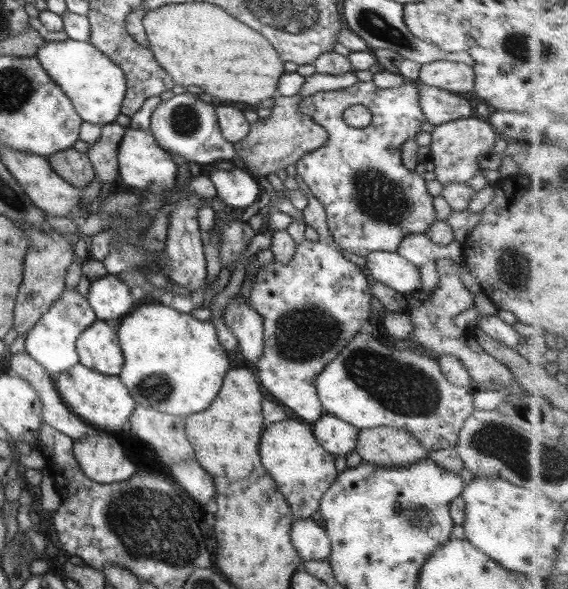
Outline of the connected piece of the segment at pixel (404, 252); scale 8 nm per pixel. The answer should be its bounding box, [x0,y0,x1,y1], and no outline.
[396,233,462,267]

